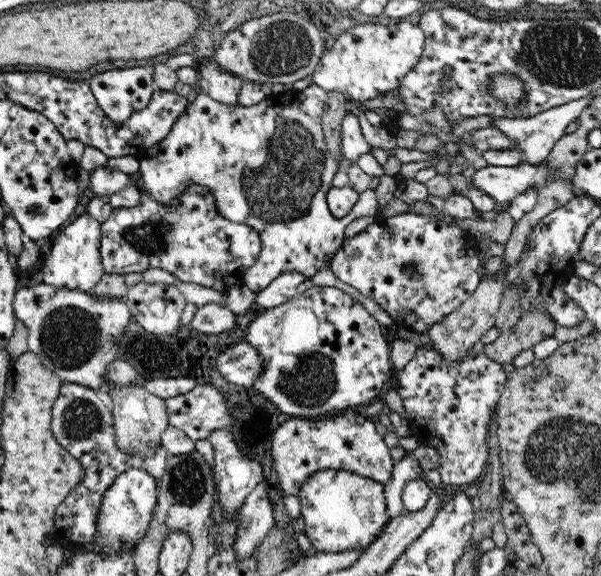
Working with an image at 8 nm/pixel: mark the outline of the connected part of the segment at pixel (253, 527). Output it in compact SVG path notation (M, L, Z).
M259 482L246 500L240 506L238 516L238 536L236 536L236 553L240 557L247 557L258 550L260 541L275 525L274 502L270 502L270 493L266 482Z

